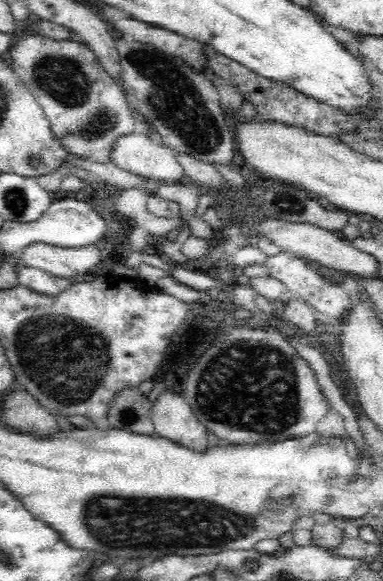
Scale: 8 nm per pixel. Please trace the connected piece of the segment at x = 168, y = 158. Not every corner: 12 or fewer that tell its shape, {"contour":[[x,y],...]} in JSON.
{"contour":[[145,135],[120,137],[114,165],[142,177],[185,183],[169,147]]}

